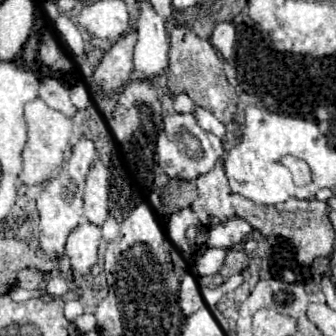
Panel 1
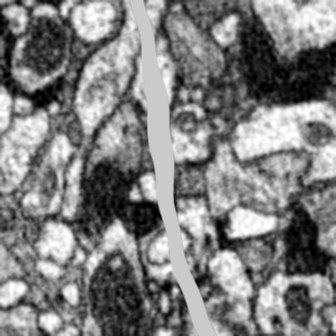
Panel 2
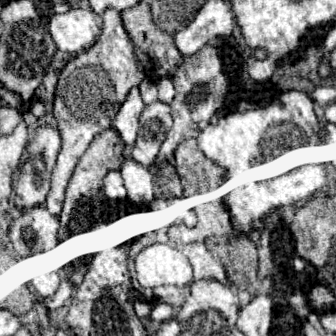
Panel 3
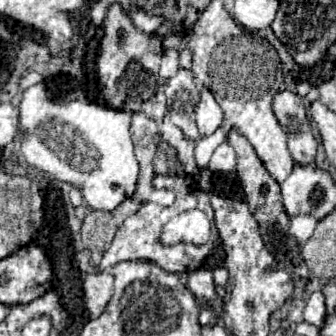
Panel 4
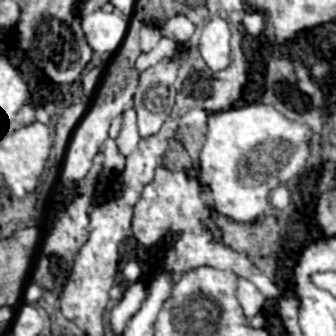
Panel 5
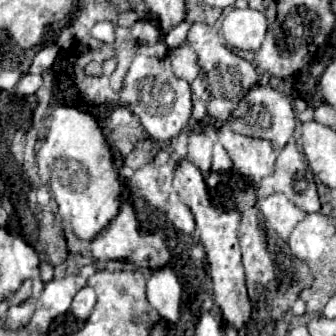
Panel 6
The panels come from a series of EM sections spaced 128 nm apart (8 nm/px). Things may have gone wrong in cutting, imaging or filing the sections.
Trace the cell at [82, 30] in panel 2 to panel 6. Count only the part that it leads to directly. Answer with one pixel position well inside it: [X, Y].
[245, 29]

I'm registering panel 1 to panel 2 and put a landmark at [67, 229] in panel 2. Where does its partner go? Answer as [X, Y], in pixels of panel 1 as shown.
[91, 215]

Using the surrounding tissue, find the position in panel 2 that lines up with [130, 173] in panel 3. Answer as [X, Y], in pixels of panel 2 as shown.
[141, 168]

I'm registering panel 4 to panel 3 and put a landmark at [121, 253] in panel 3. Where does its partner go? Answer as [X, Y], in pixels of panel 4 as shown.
[224, 217]

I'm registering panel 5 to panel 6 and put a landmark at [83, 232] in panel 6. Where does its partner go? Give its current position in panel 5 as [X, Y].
[244, 228]

